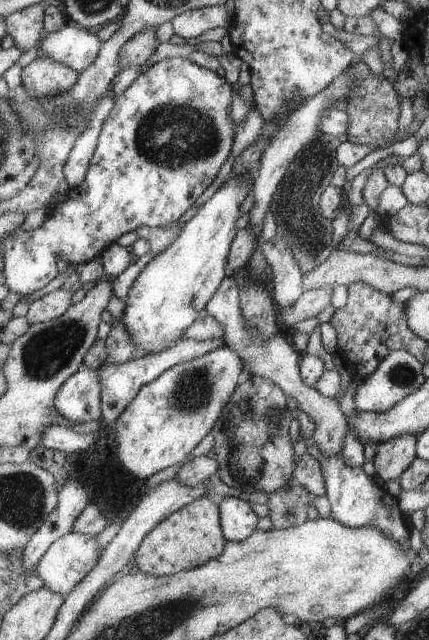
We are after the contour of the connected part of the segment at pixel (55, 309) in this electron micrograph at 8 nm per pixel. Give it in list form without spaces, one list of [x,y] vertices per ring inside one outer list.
[[[59,289],[46,296],[42,296],[40,300],[30,303],[30,309],[26,314],[26,320],[30,325],[35,323],[44,323],[59,318],[64,312],[72,306],[71,290]]]

